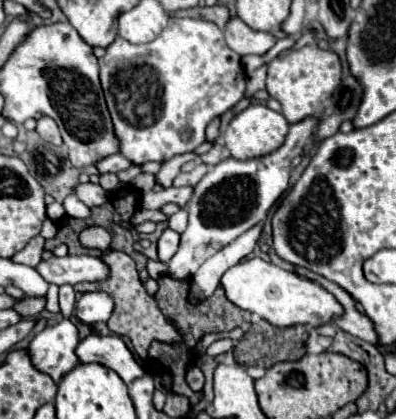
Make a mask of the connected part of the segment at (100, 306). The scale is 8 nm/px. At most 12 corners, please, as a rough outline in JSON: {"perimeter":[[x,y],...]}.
{"perimeter":[[101,291],[83,293],[75,307],[87,325],[107,321],[113,301]]}

